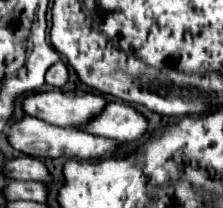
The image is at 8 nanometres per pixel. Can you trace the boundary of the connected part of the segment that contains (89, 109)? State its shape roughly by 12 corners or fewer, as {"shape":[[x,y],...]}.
{"shape":[[34,92],[22,110],[80,126],[108,102],[90,92]]}

